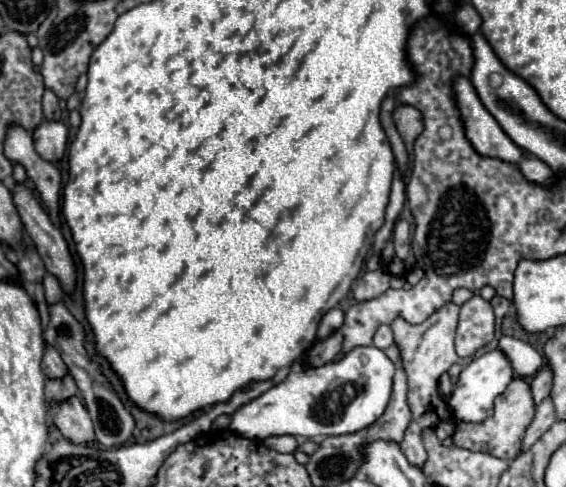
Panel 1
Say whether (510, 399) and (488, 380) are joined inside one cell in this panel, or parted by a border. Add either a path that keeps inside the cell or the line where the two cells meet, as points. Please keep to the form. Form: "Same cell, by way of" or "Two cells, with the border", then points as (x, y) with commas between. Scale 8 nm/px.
Two cells, with the border (456, 422), (483, 422), (490, 415), (493, 415), (495, 398), (505, 392), (514, 377)

